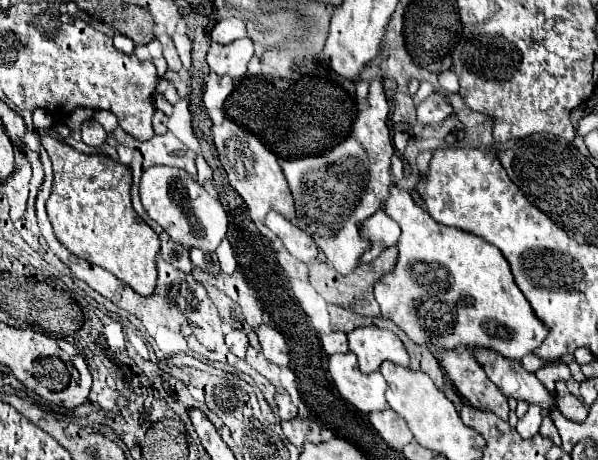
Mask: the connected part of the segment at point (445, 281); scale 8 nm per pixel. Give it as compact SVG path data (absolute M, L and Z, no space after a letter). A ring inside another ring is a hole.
M394 181L390 185L388 199L382 203L382 211L400 225L402 235L398 239L398 263L392 273L376 283L374 295L380 305L424 305L424 343L420 345L434 345L442 349L454 349L456 345L486 345L490 349L498 349L498 353L510 359L522 359L526 353L540 347L548 335L548 327L536 317L528 299L514 283L510 265L498 247L474 233L434 221L426 209L422 209L410 193L400 189Z

